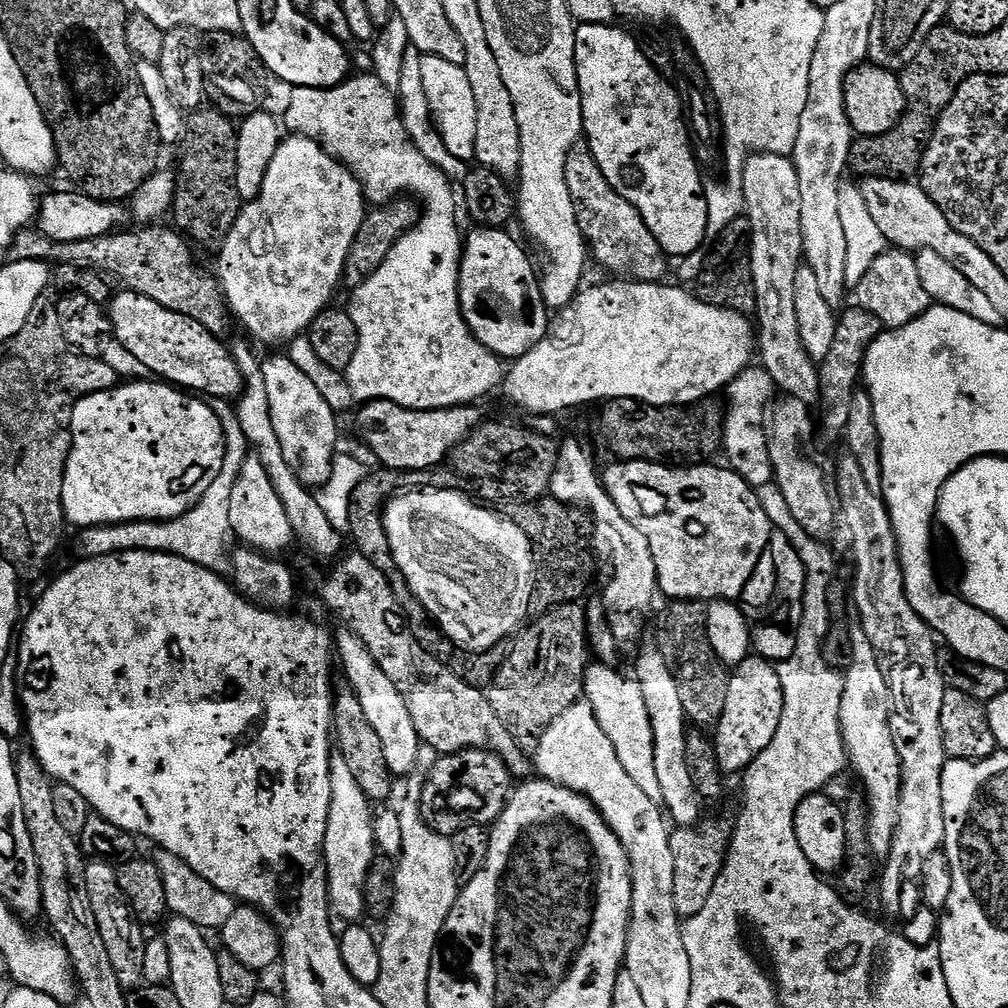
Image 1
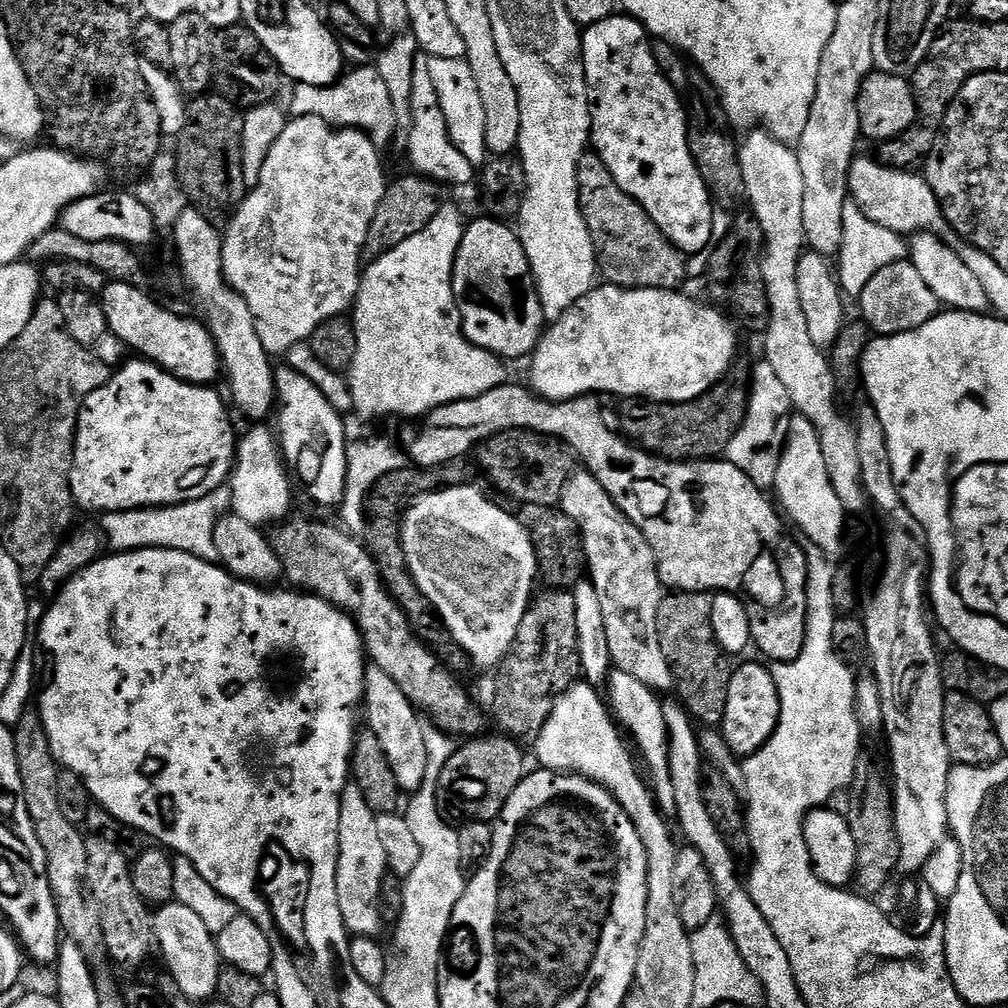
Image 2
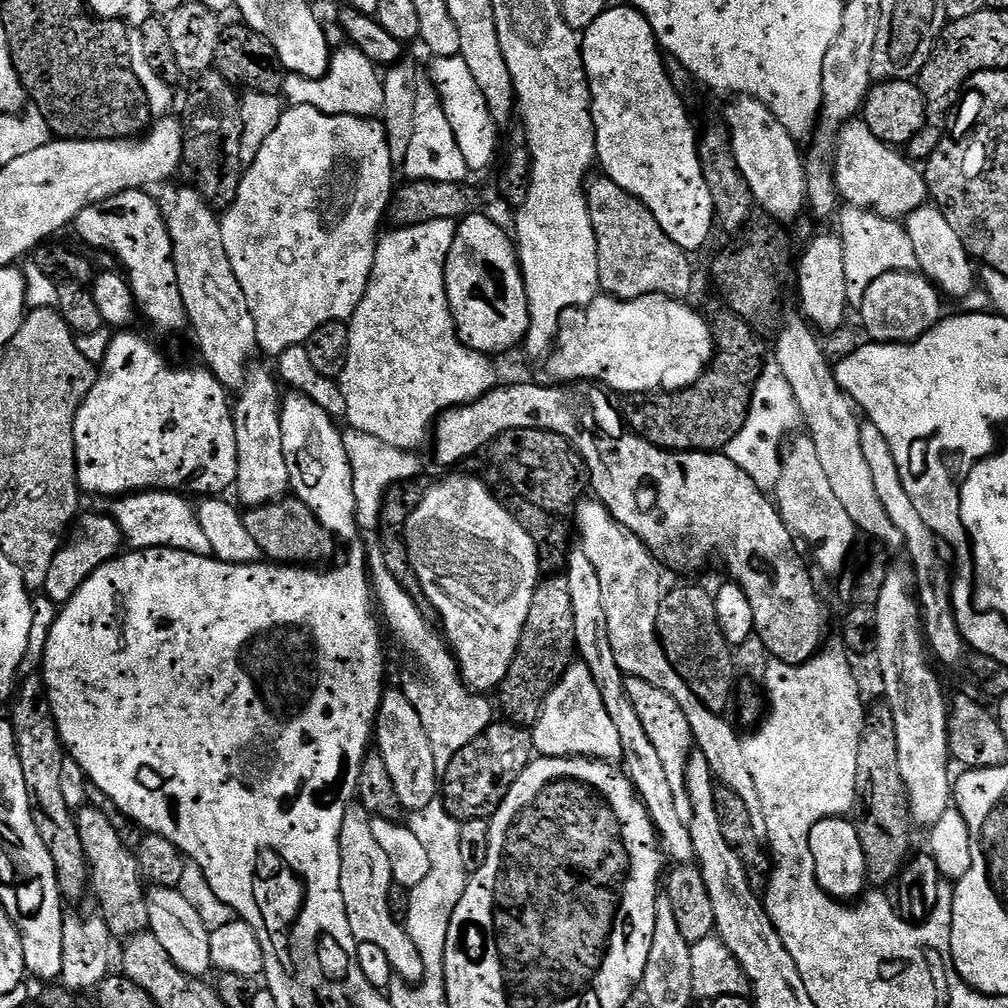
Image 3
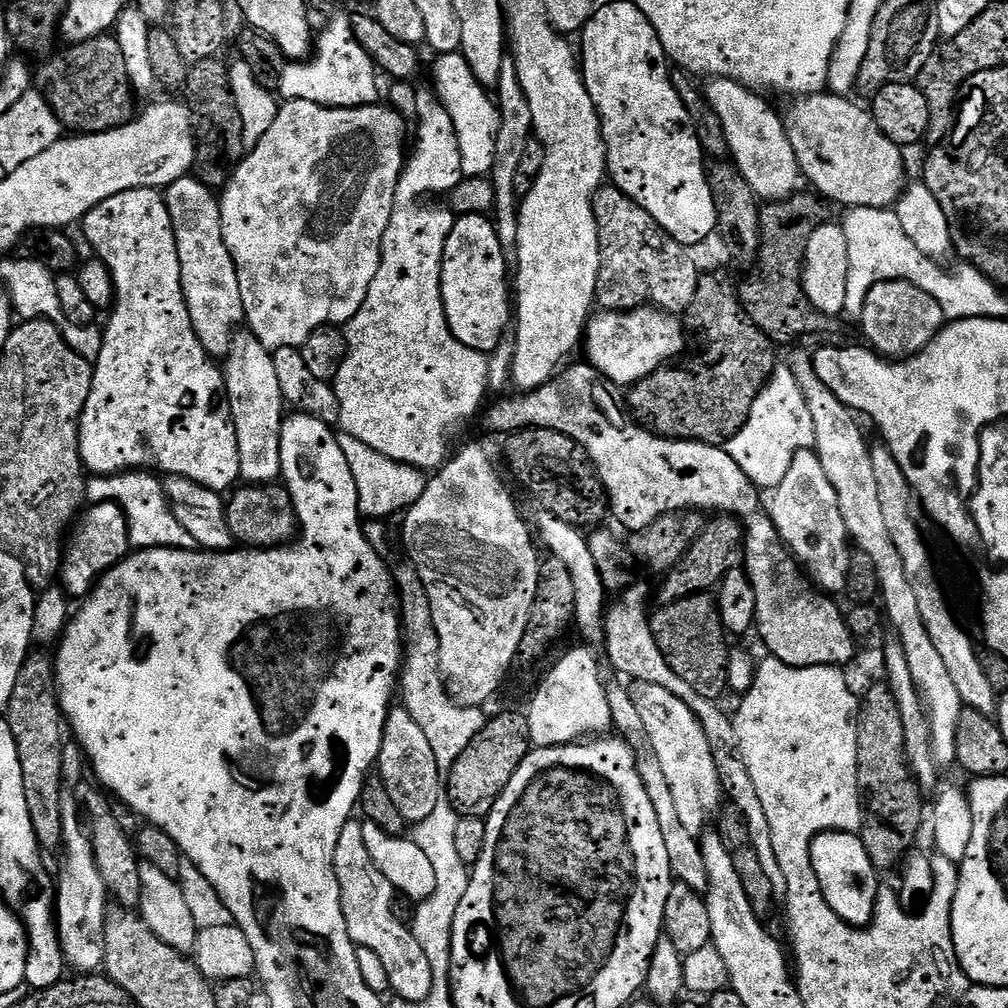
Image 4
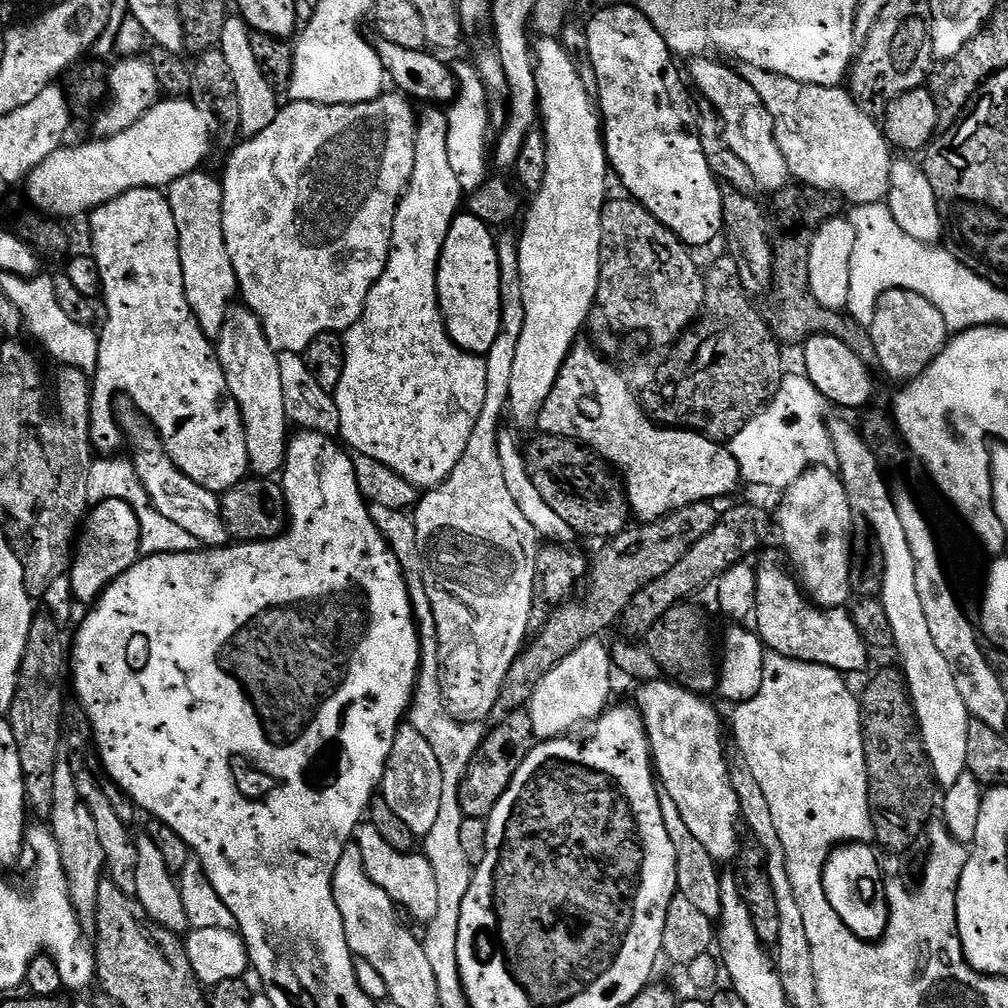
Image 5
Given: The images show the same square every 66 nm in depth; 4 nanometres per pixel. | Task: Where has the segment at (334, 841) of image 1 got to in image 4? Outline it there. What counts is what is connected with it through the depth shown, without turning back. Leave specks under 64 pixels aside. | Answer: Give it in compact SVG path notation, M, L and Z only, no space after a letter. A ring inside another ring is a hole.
M353 818L342 826L342 834L338 834L338 850L334 850L334 866L340 887L342 914L346 918L346 930L357 948L374 950L378 954L382 967L390 978L390 989L402 1000L422 1002L432 993L434 974L430 970L430 961L418 946L418 938L414 938L411 927L400 924L394 918L392 897L394 889L390 878L382 874L366 848L364 824Z

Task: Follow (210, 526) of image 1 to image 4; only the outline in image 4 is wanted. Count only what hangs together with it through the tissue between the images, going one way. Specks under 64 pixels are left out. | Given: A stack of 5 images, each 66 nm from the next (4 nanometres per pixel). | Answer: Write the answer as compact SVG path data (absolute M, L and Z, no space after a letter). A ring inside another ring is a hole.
M133 470L123 472L116 476L91 477L85 485L85 499L91 504L102 504L115 502L123 508L128 519L128 529L132 539L132 548L191 548L195 549L197 544L178 522L178 518L172 512L172 505L168 502L168 496L164 493L164 485L161 477L147 476L147 471Z

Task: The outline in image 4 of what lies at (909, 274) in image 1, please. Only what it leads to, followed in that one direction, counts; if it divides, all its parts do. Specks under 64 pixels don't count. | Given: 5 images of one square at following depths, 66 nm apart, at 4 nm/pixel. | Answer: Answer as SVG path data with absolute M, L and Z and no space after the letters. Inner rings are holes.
M887 280L878 282L866 294L866 302L862 306L862 314L858 324L864 327L864 336L869 345L881 357L893 361L903 360L916 355L936 337L937 332L944 327L946 317L942 306L926 294L926 290L918 290L905 280Z

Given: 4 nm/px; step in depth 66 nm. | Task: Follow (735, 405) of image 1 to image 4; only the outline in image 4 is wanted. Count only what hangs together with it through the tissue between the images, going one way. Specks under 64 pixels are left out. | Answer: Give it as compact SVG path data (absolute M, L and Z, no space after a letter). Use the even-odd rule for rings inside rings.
M777 366L758 394L750 410L750 418L746 418L742 430L730 438L726 450L757 489L774 490L789 473L794 456L804 448L815 449L815 446L814 418L810 418L810 406L806 406L806 398L791 367Z

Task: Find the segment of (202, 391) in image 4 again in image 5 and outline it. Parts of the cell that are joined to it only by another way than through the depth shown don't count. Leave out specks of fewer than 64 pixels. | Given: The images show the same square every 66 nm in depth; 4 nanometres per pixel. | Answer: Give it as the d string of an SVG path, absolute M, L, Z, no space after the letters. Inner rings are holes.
M135 188L92 209L90 219L90 255L96 260L100 272L104 298L102 316L105 316L104 329L101 327L98 332L98 366L90 380L92 447L100 454L121 451L122 424L112 403L119 392L125 392L137 404L135 407L141 413L145 412L143 415L158 433L159 443L164 445L171 460L194 482L198 482L198 486L223 494L250 472L244 423L240 421L240 411L226 386L213 341L200 329L190 310L190 302L186 302L178 226L174 226L174 210L170 210L167 195L158 188Z

